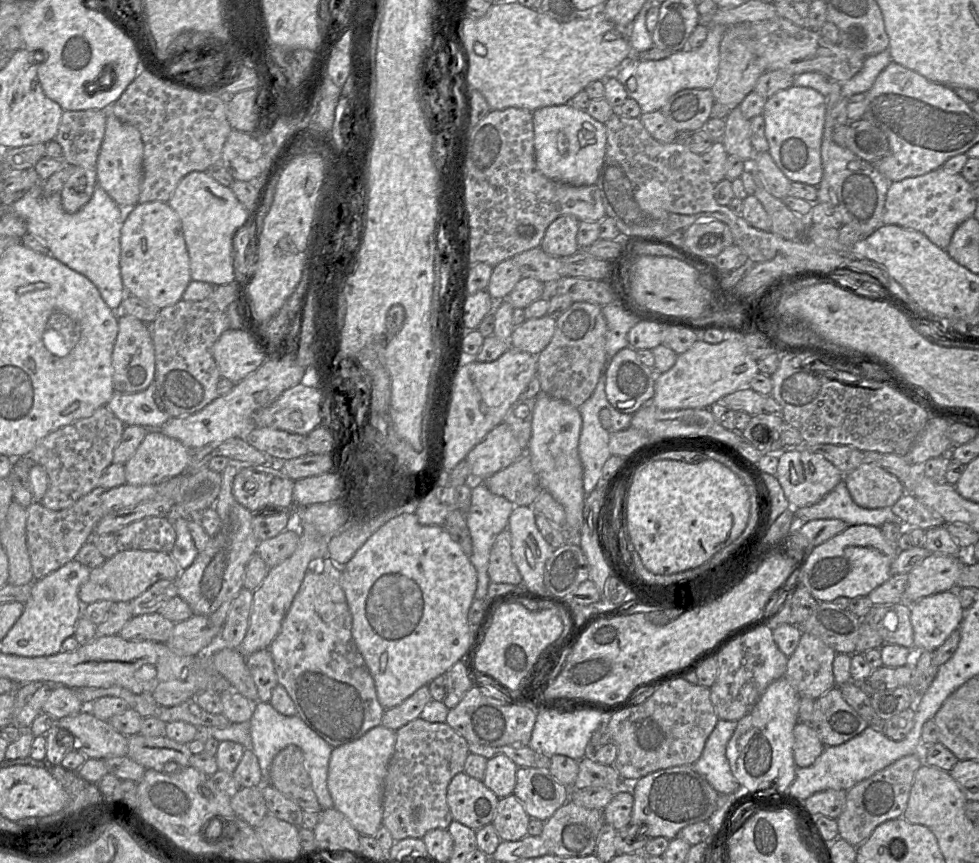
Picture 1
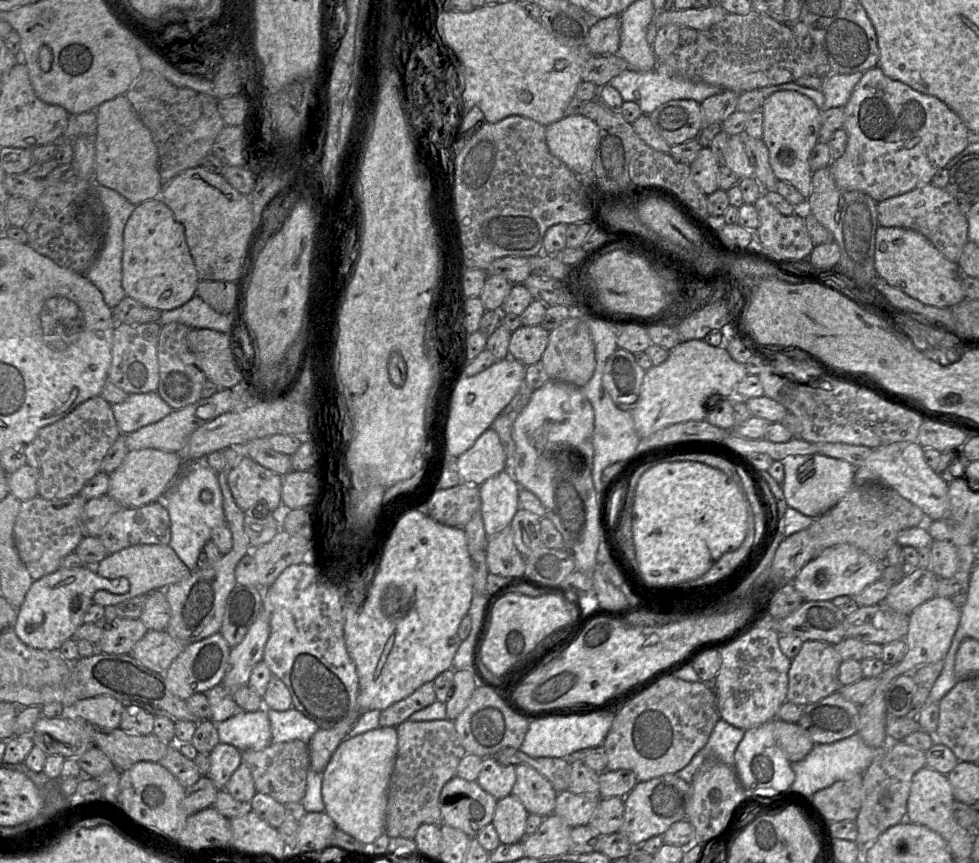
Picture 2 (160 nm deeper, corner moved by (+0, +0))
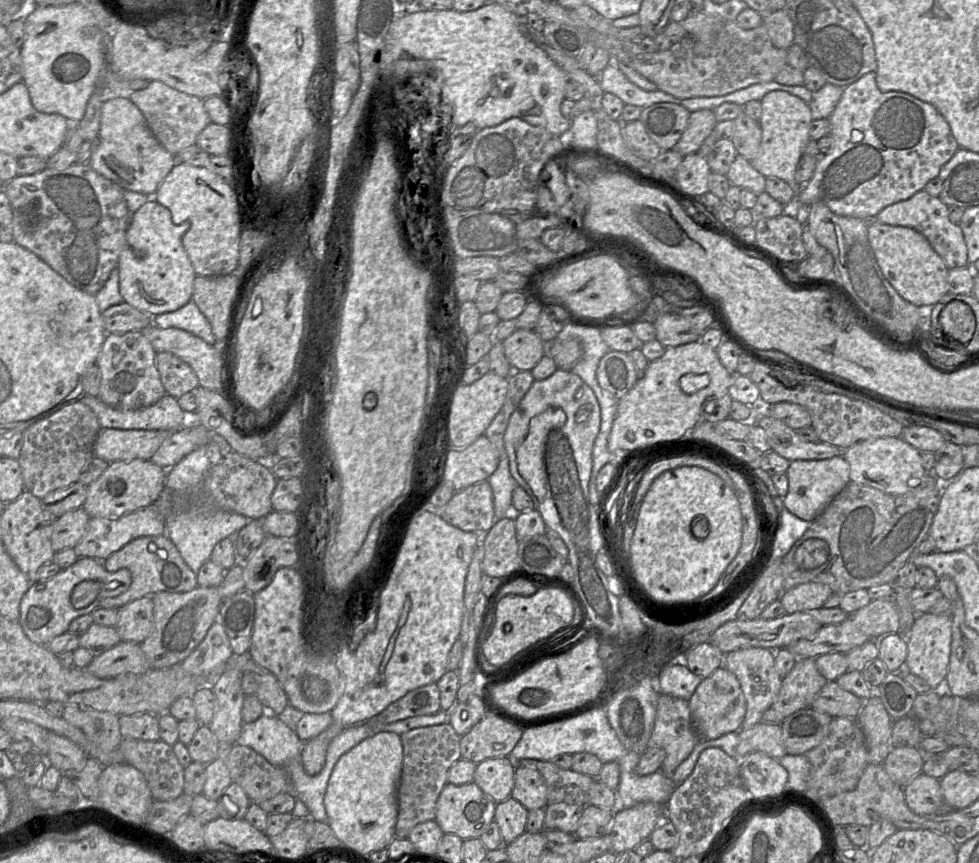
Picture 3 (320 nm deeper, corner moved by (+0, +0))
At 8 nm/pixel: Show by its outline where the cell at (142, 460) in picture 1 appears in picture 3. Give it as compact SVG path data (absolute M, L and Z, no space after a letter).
M134 459L109 463L107 469L87 486L82 506L90 518L116 519L152 505L165 488L167 470L150 460Z

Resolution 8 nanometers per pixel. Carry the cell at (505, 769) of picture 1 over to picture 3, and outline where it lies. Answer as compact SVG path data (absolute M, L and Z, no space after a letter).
M510 757L486 759L476 764L473 781L496 803L511 797L517 763Z

